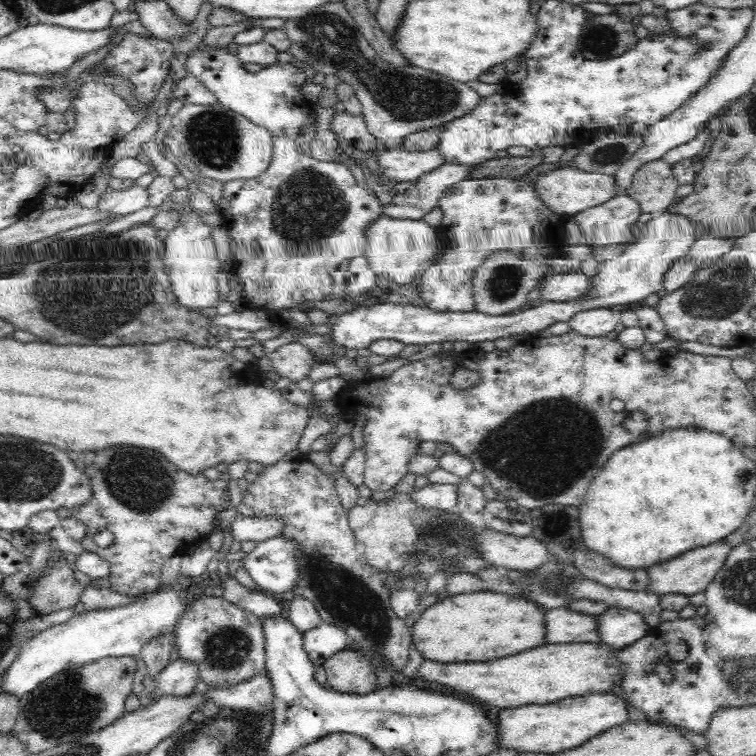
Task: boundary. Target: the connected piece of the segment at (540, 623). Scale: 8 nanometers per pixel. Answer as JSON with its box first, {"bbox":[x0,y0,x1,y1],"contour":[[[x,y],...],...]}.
{"bbox":[411,591,548,662],"contour":[[[476,591],[442,597],[424,610],[411,629],[411,639],[426,660],[486,662],[548,643],[544,607],[518,595]]]}

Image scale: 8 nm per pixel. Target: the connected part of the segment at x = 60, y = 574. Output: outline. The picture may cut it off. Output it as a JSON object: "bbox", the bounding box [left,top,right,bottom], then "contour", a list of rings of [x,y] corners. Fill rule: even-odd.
{"bbox":[28,559,83,615],"contour":[[[61,559],[51,564],[50,569],[51,572],[40,577],[28,594],[28,604],[38,615],[72,608],[81,600],[83,579],[72,571],[69,563]]]}

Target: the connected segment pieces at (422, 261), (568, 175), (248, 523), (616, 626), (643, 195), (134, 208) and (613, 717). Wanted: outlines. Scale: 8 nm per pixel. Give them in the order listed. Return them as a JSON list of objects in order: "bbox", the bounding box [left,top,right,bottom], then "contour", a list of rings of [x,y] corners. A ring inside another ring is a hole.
[{"bbox":[366,216,438,284],"contour":[[[388,216],[378,219],[368,228],[366,256],[369,257],[370,269],[396,284],[412,284],[414,278],[433,264],[437,233],[438,230],[424,220],[398,220]]]},{"bbox":[537,164,619,218],"contour":[[[567,164],[558,169],[550,171],[544,176],[538,176],[537,188],[540,189],[540,196],[544,197],[545,203],[554,213],[561,213],[563,216],[572,218],[580,212],[604,204],[610,198],[619,194],[617,177],[599,172],[584,172],[579,168]]]},{"bbox":[230,515,284,543],"contour":[[[237,515],[231,522],[230,530],[233,540],[240,543],[244,540],[260,543],[278,536],[284,530],[284,521],[280,521],[278,517],[274,516],[244,517]]]},{"bbox":[597,607,652,650],"contour":[[[607,607],[606,612],[597,615],[597,620],[600,621],[598,627],[598,635],[600,635],[600,642],[610,646],[615,650],[620,650],[634,644],[636,640],[644,638],[652,632],[652,628],[642,620],[640,614],[618,607]]]},{"bbox":[626,159,678,213],"contour":[[[659,159],[642,165],[632,176],[626,194],[638,202],[642,213],[665,212],[676,199],[678,181],[672,165]]]},{"bbox":[96,184,148,217],"contour":[[[134,184],[127,189],[101,195],[96,208],[103,214],[123,217],[142,210],[148,204],[147,200],[148,191],[146,191],[146,187]]]},{"bbox":[498,693,629,754],"contour":[[[601,693],[565,699],[552,704],[526,705],[500,710],[498,731],[501,732],[502,748],[513,748],[518,754],[522,752],[558,754],[581,747],[594,736],[626,723],[629,718],[626,701],[613,693]]]}]

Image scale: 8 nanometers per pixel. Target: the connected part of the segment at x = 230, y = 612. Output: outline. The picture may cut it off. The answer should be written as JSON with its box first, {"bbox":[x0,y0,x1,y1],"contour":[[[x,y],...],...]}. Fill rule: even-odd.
{"bbox":[172,595,266,690],"contour":[[[211,595],[198,599],[182,616],[172,636],[173,652],[178,652],[180,659],[200,665],[201,680],[211,686],[210,690],[222,690],[226,685],[238,684],[265,669],[266,639],[262,621],[224,597]]]}

